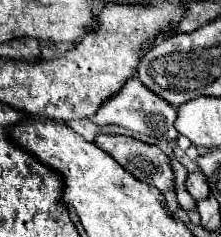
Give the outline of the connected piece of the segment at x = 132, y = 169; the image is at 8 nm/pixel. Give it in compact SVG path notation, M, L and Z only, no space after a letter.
M98 134L94 144L98 148L102 148L104 152L108 152L118 164L122 164L130 174L134 174L138 180L142 182L148 182L152 186L156 186L164 198L166 198L166 206L170 212L176 212L178 210L178 202L176 202L176 188L174 188L174 172L170 168L170 158L158 148L158 146L150 146L150 144L144 144L136 138L130 138L130 136L110 136L110 134Z

